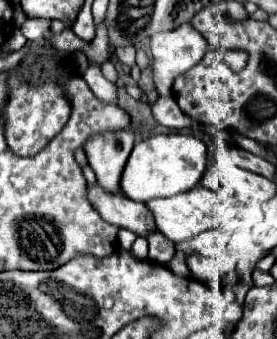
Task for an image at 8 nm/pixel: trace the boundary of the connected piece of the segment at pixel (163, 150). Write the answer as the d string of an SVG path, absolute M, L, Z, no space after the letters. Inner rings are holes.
M182 133L152 135L148 139L136 141L122 173L122 191L126 197L142 203L156 197L170 197L194 189L204 177L206 167L208 167L208 147L194 135Z

